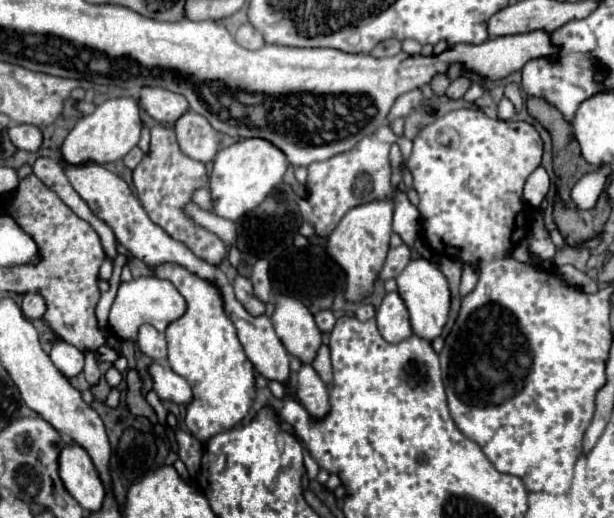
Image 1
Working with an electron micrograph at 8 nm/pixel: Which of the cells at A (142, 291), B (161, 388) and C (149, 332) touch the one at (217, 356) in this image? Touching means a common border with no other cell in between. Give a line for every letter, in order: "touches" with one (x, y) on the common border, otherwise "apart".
A: touches (179, 293)
B: touches (185, 380)
C: touches (166, 347)

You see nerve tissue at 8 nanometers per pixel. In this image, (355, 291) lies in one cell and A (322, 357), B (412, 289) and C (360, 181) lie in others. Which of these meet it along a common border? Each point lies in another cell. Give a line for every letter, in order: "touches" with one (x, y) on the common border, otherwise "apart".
A: apart
B: apart
C: touches (353, 207)

